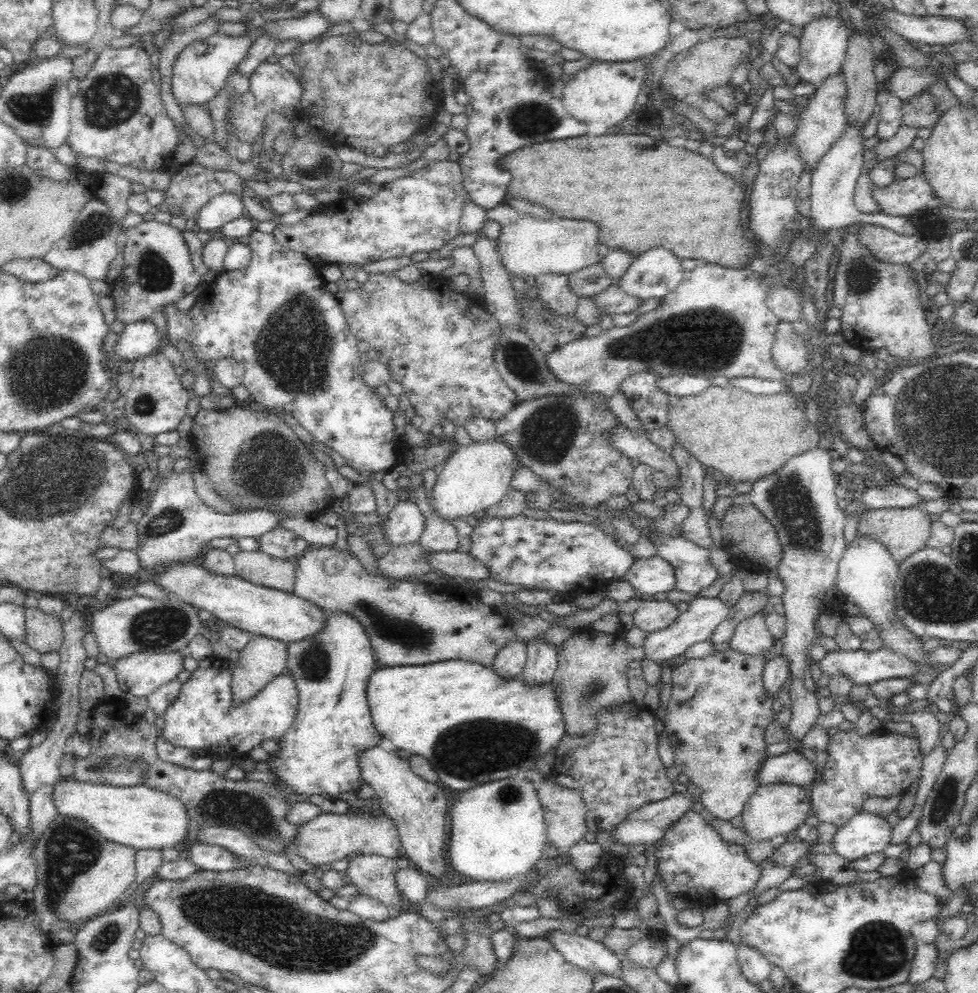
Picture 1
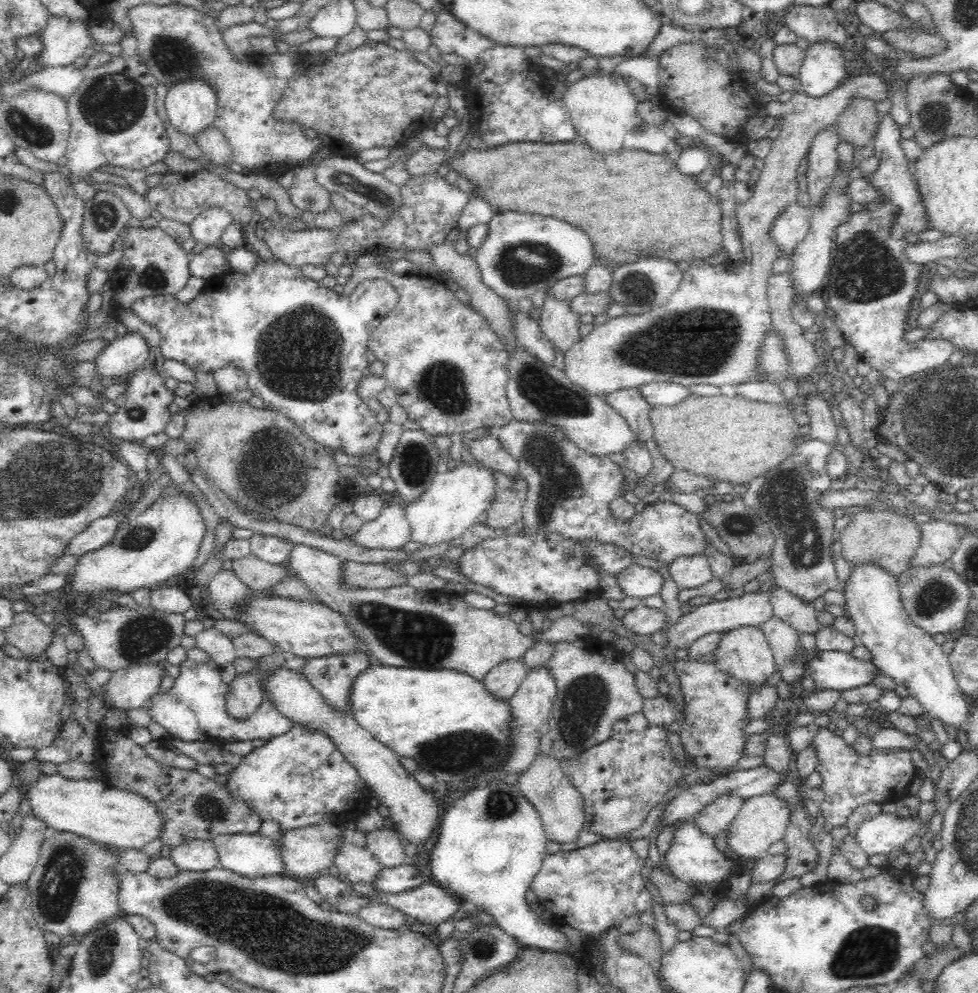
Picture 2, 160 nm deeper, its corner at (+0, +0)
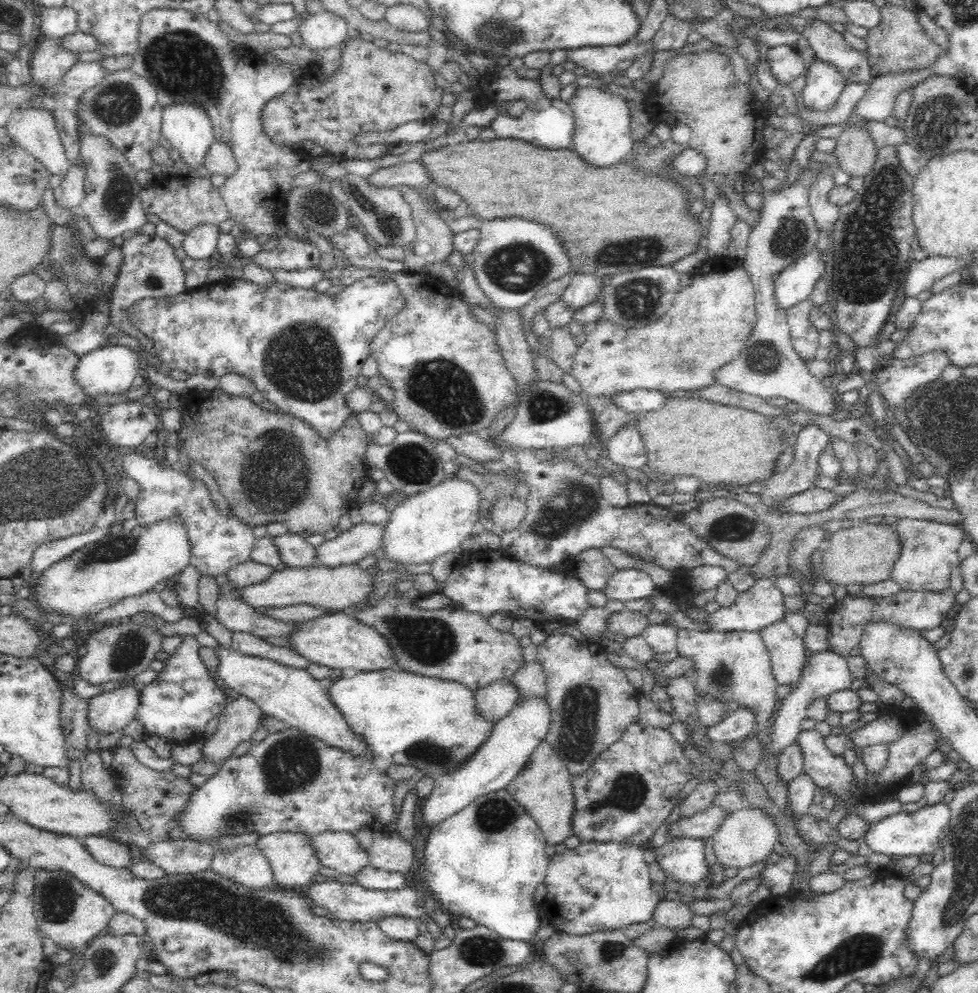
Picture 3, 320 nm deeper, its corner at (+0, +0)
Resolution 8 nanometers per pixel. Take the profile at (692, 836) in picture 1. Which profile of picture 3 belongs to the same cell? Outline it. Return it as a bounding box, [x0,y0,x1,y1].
[653,837,708,886]

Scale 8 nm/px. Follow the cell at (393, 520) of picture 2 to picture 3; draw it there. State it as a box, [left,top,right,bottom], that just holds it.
[314,524,385,567]

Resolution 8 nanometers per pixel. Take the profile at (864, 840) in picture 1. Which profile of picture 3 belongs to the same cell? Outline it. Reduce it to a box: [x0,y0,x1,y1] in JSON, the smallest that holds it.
[864,801,950,858]

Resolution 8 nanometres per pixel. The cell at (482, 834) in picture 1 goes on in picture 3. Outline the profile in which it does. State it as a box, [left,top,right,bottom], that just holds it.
[424,789,549,942]

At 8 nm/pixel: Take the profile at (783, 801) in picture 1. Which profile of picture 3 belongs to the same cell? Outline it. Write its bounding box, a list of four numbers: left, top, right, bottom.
[711,805,778,870]

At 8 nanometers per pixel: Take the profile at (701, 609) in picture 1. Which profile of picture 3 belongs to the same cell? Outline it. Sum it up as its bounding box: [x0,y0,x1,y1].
[707,577,784,632]

